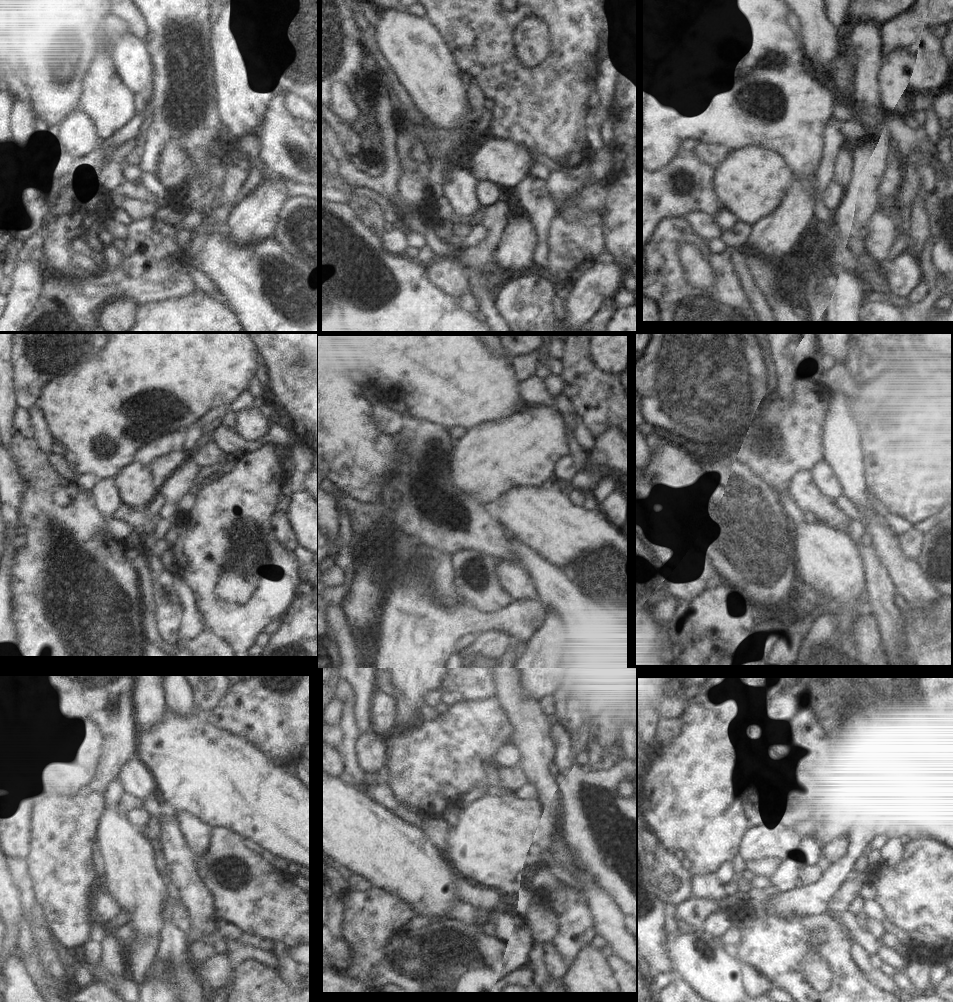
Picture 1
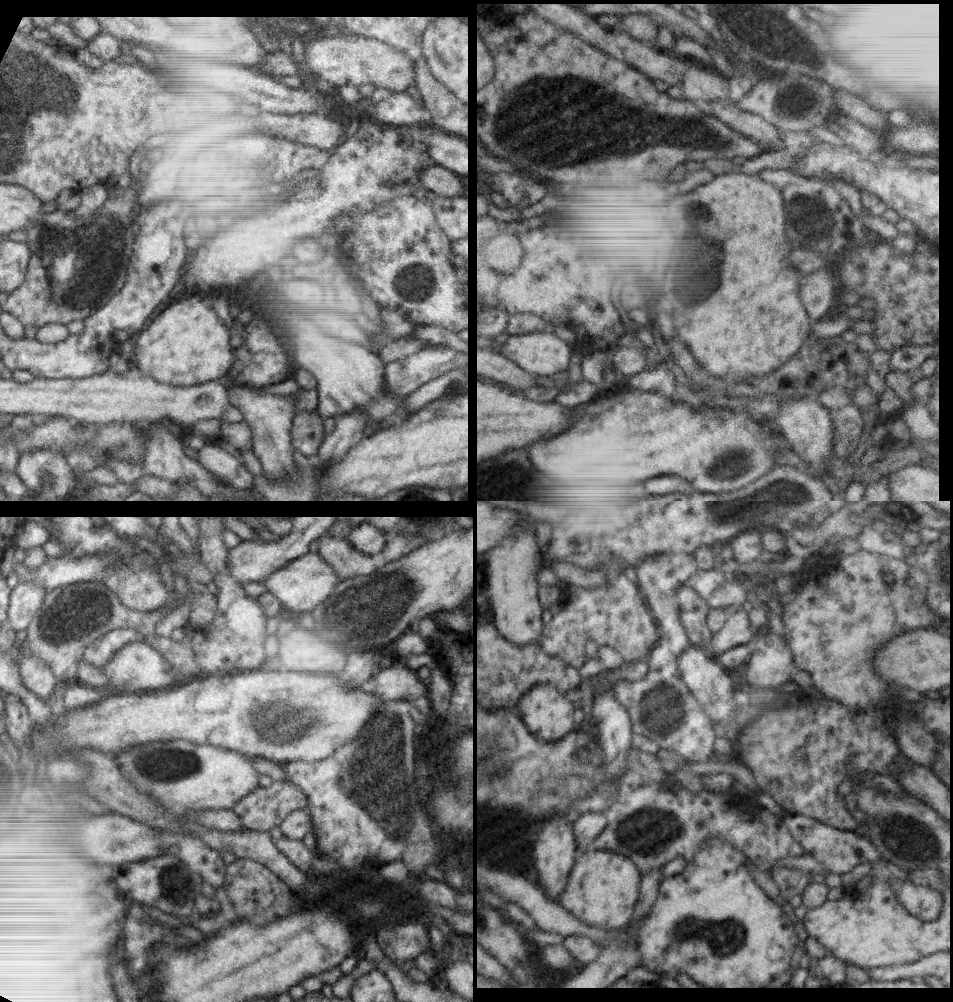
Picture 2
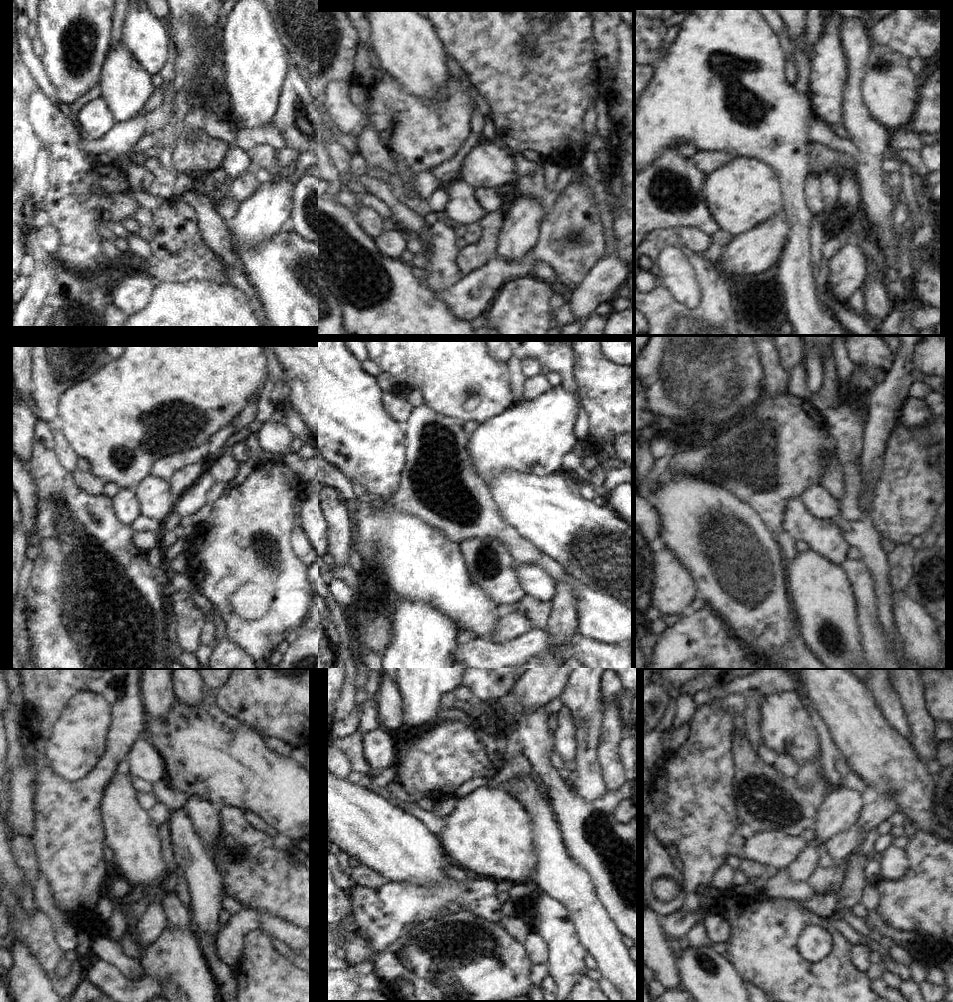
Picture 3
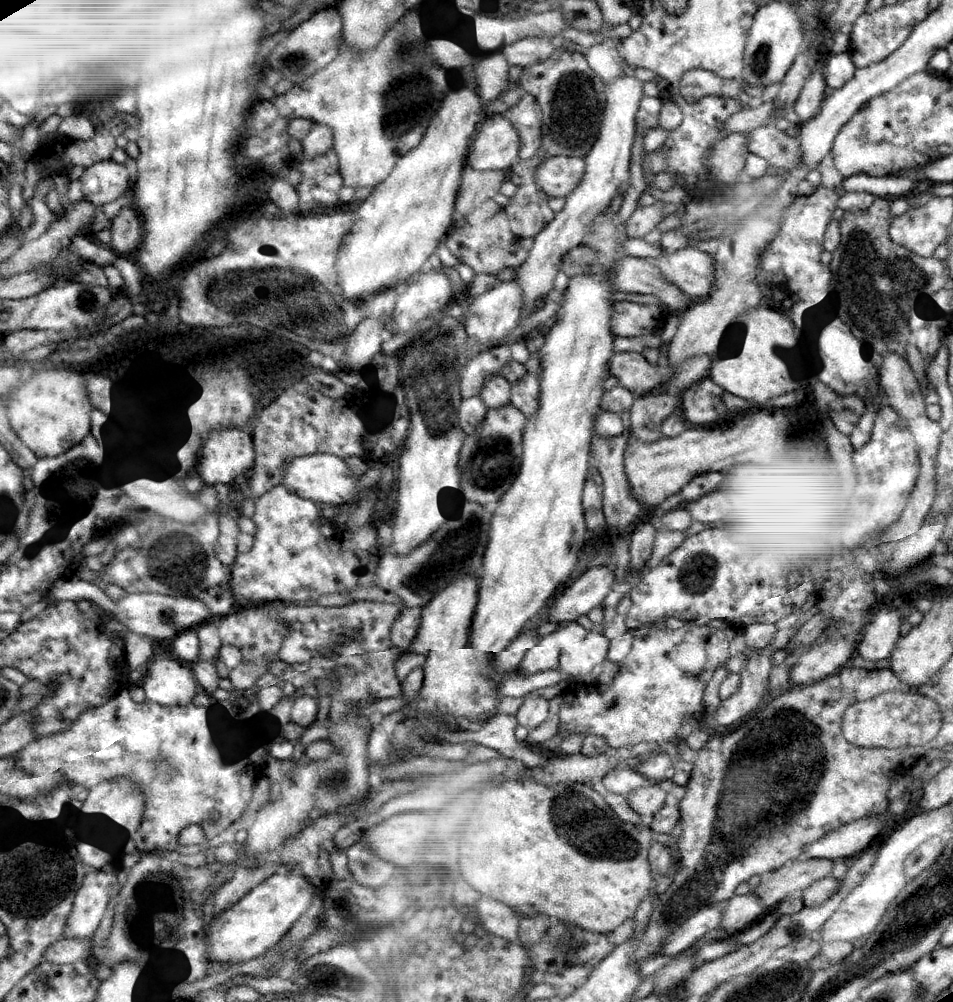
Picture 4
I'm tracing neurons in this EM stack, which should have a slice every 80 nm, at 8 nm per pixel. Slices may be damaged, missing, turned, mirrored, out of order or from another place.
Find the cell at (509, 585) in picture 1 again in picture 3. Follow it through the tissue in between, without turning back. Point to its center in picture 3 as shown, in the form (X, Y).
(537, 583)

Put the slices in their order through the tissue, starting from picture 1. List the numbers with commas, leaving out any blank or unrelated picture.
1, 3, 2, 4

